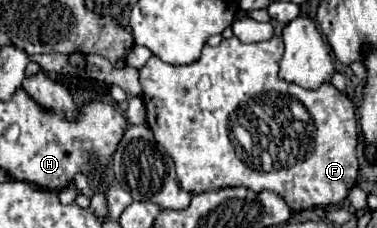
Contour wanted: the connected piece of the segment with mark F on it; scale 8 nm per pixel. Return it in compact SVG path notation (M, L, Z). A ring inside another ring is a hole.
M231 36L229 40L221 40L219 46L205 46L201 58L193 64L173 66L173 64L163 62L157 56L151 56L147 60L147 64L141 68L141 88L143 88L143 102L147 106L147 124L153 130L155 140L173 158L177 178L179 178L179 184L183 190L187 190L189 194L199 194L199 192L219 190L219 188L227 188L227 186L245 186L245 188L251 188L255 192L263 192L263 190L275 192L293 210L307 210L307 208L315 208L315 206L329 206L329 204L343 202L347 192L357 184L357 168L359 168L357 144L359 142L357 142L357 118L355 118L355 108L353 108L351 98L347 94L339 92L331 82L325 82L315 90L307 90L307 88L301 88L293 82L281 80L277 76L281 54L283 54L281 36L273 36L269 40L255 42L255 44L243 44L239 38ZM297 106L303 106L305 112L297 112Z

